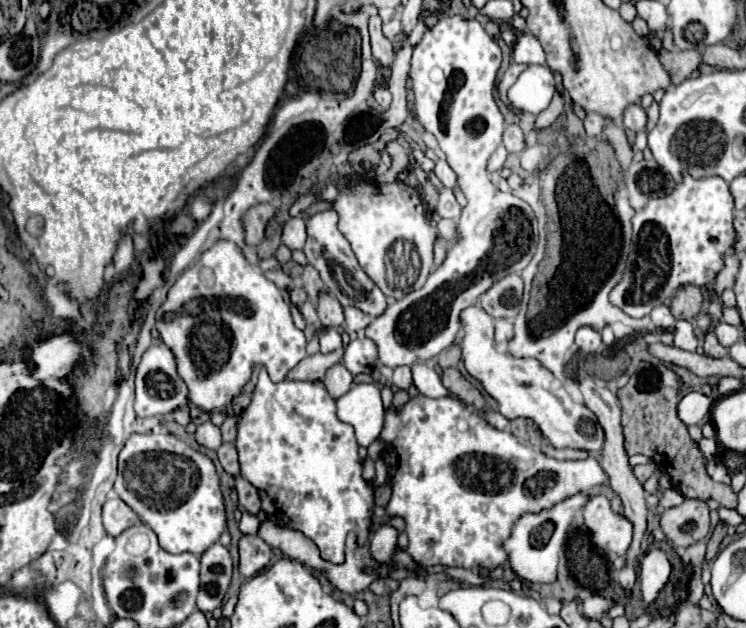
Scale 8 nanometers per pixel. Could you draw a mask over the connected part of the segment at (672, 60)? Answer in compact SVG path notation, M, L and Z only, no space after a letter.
M660 50L658 56L666 72L670 74L672 84L680 84L700 66L700 54L694 50L674 50L674 52Z

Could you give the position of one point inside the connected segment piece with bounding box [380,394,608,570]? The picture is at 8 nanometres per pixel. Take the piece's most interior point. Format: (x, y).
(460, 484)

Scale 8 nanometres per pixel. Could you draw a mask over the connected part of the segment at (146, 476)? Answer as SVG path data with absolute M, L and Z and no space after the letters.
M132 434L118 458L118 478L114 482L114 490L156 532L160 546L172 554L192 552L200 556L206 548L218 542L222 530L226 528L220 482L218 482L218 474L214 470L212 460L200 454L198 450L186 446L176 436Z

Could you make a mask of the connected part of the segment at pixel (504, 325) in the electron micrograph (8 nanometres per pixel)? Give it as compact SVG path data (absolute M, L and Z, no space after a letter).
M496 320L496 342L504 344L512 338L512 320Z

